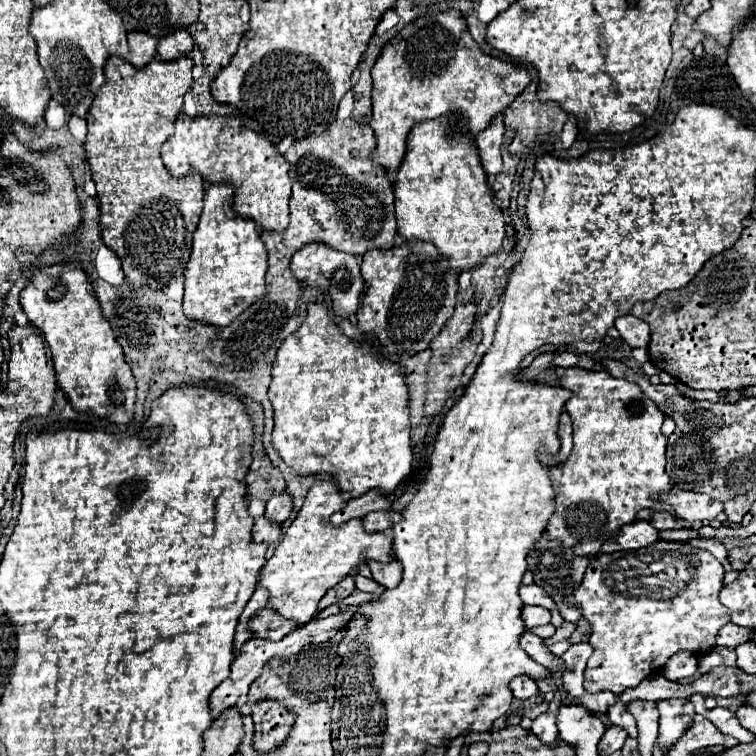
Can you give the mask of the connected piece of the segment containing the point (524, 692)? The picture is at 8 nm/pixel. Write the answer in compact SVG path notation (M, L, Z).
M524 674L524 676L516 676L516 678L510 682L510 690L512 690L514 696L520 698L520 700L526 700L526 698L538 694L536 682L534 682L530 676L526 676L526 674Z

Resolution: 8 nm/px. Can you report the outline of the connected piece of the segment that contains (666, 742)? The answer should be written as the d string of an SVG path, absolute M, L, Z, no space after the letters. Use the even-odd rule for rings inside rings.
M660 700L656 708L660 712L658 746L662 752L668 752L688 732L696 712L690 700Z

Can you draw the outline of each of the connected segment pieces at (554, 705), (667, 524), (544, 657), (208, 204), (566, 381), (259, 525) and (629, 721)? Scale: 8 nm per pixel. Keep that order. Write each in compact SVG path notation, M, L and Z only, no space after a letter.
M552 700L548 704L548 710L532 722L530 731L542 738L546 744L556 744L556 736L558 736L558 730L556 730L556 710L558 708L560 708L560 702Z
M656 510L656 512L652 512L650 524L656 530L668 530L668 528L674 528L674 518L668 512L664 512L664 510Z
M526 630L524 636L520 638L520 646L522 646L522 650L524 650L534 662L546 666L548 670L560 670L560 672L564 672L564 660L558 658L558 656L554 656L554 654L550 652L550 648L546 646L546 642L544 642L542 638L534 636L530 630Z
M214 184L204 194L204 210L194 232L192 254L184 270L184 314L210 326L228 326L248 306L262 300L266 274L266 248L250 218L230 216L234 188Z
M572 366L560 374L560 384L574 394L566 402L566 412L574 426L574 448L564 464L556 464L550 470L556 508L548 520L546 534L576 556L596 556L602 544L616 538L624 524L634 522L642 508L658 508L660 496L672 490L672 482L664 470L666 436L660 430L664 412L648 400L634 382L612 378L608 372L592 372Z
M258 518L252 528L252 538L254 542L266 542L268 546L272 546L280 538L280 526L272 526L270 522L266 522L266 518Z
M610 706L608 718L612 724L624 728L632 738L636 738L636 720L632 718L632 714L626 712L626 706Z

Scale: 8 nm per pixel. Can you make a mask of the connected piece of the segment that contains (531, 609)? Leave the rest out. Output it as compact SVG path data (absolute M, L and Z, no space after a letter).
M524 606L522 608L522 618L524 618L528 628L550 624L550 612L540 608L540 606Z

